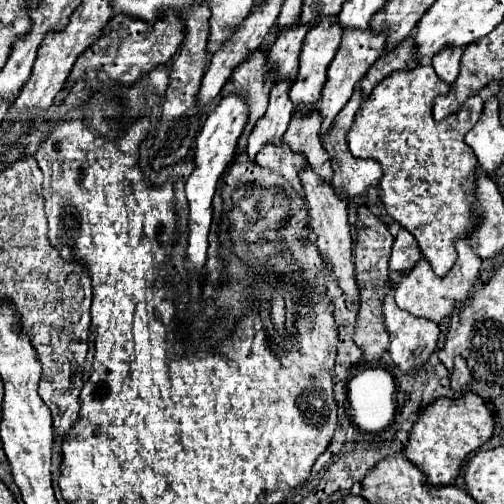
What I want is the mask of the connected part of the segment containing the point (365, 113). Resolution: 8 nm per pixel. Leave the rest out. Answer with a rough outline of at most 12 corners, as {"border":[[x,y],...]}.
{"border":[[432,66],[392,72],[348,132],[380,162],[388,216],[438,276],[480,216],[464,134],[480,96],[442,122]]}

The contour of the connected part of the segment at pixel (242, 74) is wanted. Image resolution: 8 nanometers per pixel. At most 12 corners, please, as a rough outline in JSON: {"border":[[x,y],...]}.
{"border":[[266,54],[240,64],[222,96],[240,94],[250,110],[236,154],[244,152],[252,126],[264,116],[272,78]]}

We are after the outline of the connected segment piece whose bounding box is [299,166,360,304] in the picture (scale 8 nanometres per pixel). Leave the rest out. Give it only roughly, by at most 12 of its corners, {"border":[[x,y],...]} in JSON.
{"border":[[299,174],[310,226],[326,268],[352,304],[352,262],[348,202],[316,176]]}

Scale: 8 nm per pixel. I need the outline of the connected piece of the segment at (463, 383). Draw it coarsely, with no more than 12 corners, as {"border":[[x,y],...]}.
{"border":[[464,358],[454,360],[450,374],[454,392],[474,380]]}

